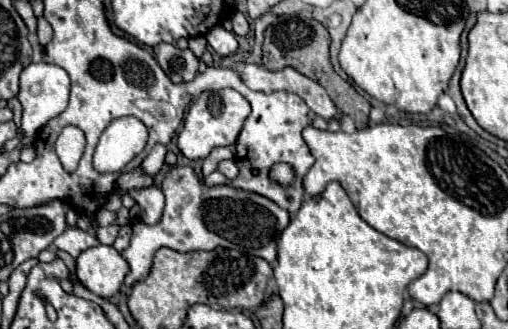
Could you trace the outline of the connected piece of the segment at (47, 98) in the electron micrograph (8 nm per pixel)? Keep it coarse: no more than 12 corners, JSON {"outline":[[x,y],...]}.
{"outline":[[33,62],[21,74],[21,132],[37,132],[69,102],[63,68]]}

